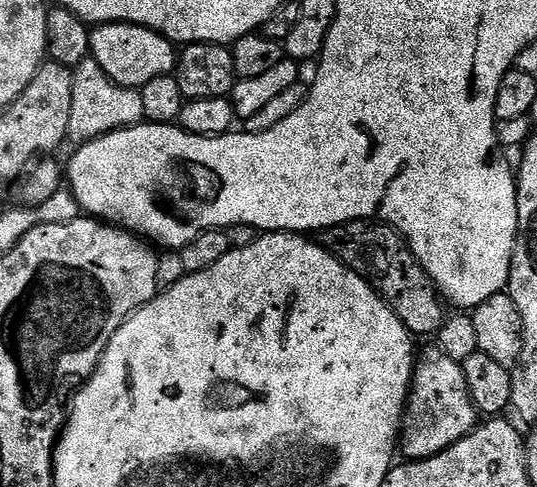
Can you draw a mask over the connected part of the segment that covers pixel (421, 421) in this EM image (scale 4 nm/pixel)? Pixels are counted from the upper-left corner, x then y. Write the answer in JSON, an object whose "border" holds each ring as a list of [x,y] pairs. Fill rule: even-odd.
{"border":[[[430,345],[426,352],[417,356],[414,364],[414,376],[410,378],[410,393],[406,396],[406,414],[402,417],[400,432],[400,451],[407,460],[430,459],[444,449],[456,445],[469,431],[479,426],[480,416],[474,408],[472,397],[468,393],[468,381],[464,381],[461,363],[452,361],[437,345]]]}

